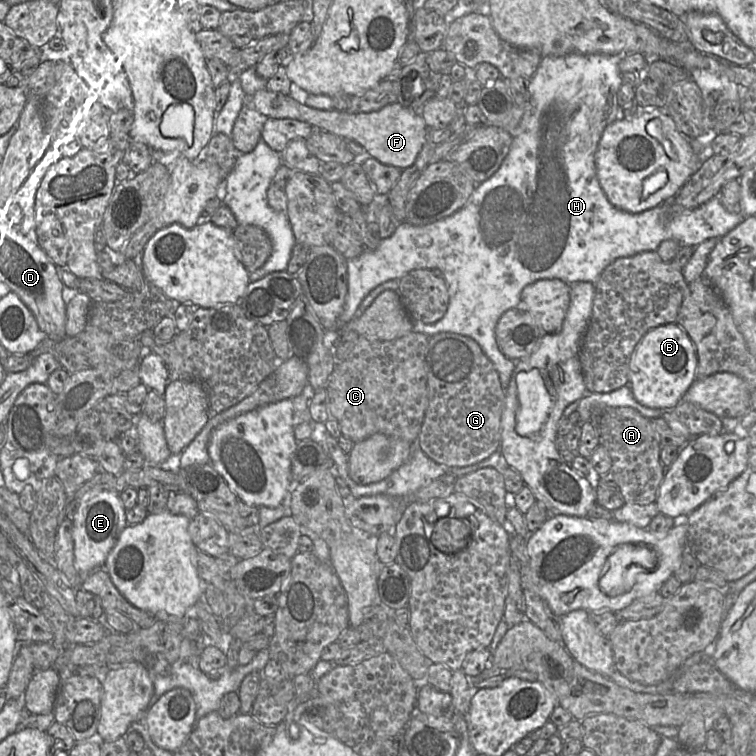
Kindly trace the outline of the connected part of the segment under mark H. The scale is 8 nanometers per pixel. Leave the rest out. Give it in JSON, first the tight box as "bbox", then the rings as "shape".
{"bbox":[334,53,743,391],"shape":[[[580,53],[542,57],[535,73],[530,78],[528,87],[530,120],[528,121],[525,129],[512,138],[510,149],[499,169],[489,179],[478,184],[465,205],[451,216],[426,226],[413,226],[403,221],[399,223],[395,232],[390,237],[381,240],[380,245],[375,250],[365,250],[359,256],[347,260],[348,291],[343,312],[340,315],[337,321],[337,326],[334,330],[341,329],[355,316],[357,316],[358,308],[363,299],[379,285],[389,280],[399,280],[413,270],[438,270],[442,274],[448,289],[449,303],[447,311],[445,315],[434,324],[424,324],[411,319],[414,326],[413,330],[424,333],[428,337],[442,332],[451,332],[472,338],[478,343],[484,354],[492,362],[499,374],[501,387],[504,391],[506,391],[509,386],[513,370],[515,369],[516,362],[504,356],[499,350],[495,338],[495,327],[503,313],[521,305],[521,292],[525,286],[542,279],[558,279],[569,285],[581,281],[595,284],[602,271],[618,258],[633,256],[645,251],[656,252],[659,244],[664,240],[675,240],[681,246],[696,247],[709,238],[721,238],[735,228],[743,220],[743,217],[738,213],[726,210],[718,196],[712,197],[706,203],[693,209],[685,209],[676,204],[674,200],[668,200],[654,208],[635,214],[619,210],[611,205],[607,200],[598,182],[594,155],[604,129],[606,126],[613,123],[617,116],[617,108],[619,106],[617,104],[616,96],[623,83],[618,68],[620,58],[621,56],[617,55],[586,55]]]}

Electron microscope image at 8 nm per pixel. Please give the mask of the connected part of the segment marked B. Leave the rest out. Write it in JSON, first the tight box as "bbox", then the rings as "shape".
{"bbox":[629,323,697,409],"shape":[[[670,323],[649,330],[636,345],[630,360],[629,386],[636,400],[653,409],[672,409],[696,380],[697,355],[687,333]]]}

